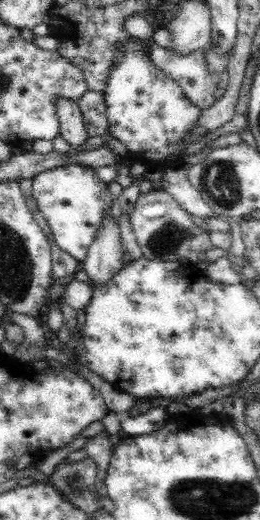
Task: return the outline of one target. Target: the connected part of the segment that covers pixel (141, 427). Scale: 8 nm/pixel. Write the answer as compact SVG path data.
M156 404L135 418L129 418L126 412L118 412L114 420L120 423L120 428L126 435L141 436L159 430L168 421L167 415L163 404Z

